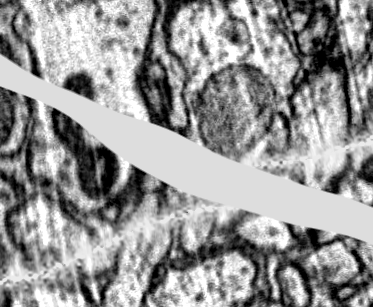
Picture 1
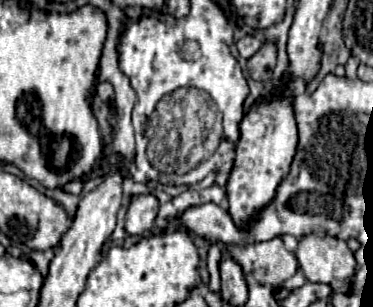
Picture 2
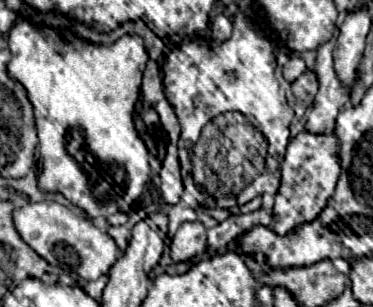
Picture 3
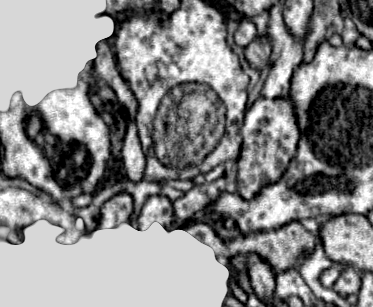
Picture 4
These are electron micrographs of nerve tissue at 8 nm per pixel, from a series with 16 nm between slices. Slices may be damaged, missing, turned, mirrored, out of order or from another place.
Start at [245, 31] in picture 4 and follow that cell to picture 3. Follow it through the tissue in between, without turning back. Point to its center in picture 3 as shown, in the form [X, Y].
[293, 68]

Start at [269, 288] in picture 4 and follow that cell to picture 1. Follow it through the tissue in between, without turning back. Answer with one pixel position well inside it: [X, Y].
[296, 295]

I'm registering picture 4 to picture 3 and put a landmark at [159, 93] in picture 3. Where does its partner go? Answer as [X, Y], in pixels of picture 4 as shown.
[113, 70]

